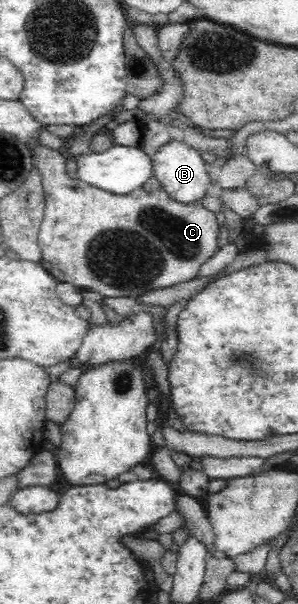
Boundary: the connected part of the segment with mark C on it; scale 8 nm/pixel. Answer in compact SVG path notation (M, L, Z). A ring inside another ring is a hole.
M35 143L31 146L31 153L47 202L37 231L37 243L41 250L39 263L57 282L69 282L107 298L140 298L147 292L198 277L201 266L219 250L216 214L202 200L181 202L173 198L164 187L149 193L142 185L135 187L130 193L117 195L100 187L93 187L81 179L73 179L67 173L63 155L57 150Z

